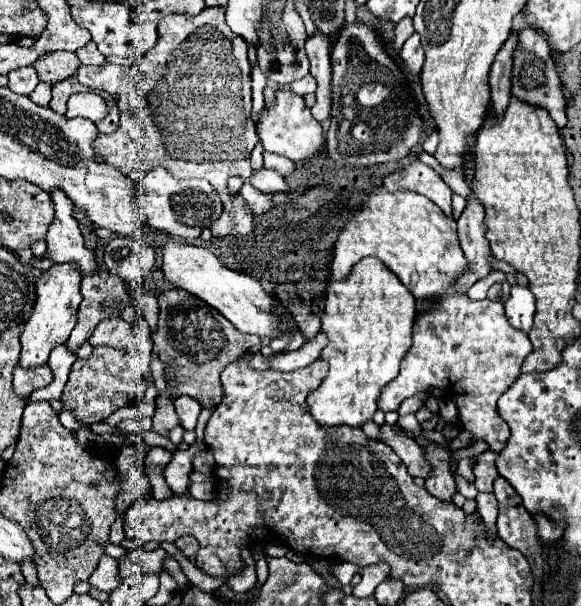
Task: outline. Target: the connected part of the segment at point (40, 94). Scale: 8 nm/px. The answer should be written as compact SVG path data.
M40 82L40 84L36 86L36 90L30 94L30 98L32 98L36 104L40 104L40 106L48 106L48 102L50 102L50 84Z

